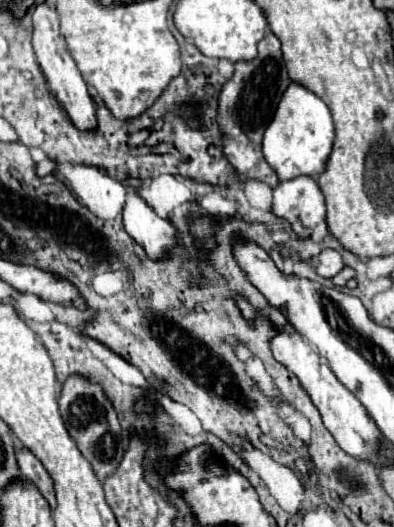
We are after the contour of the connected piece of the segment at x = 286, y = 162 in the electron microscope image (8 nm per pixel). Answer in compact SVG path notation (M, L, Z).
M293 81L285 89L275 117L265 131L263 155L281 181L295 179L299 175L319 175L327 163L327 155L331 153L333 139L335 127L329 107L313 91Z

